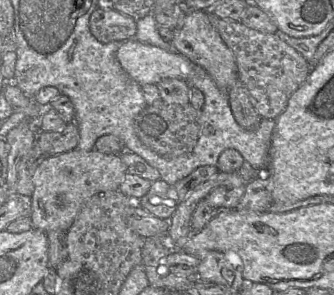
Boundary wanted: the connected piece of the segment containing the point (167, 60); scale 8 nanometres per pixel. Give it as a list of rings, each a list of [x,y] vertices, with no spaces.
[[[135,38],[124,41],[116,56],[122,68],[141,86],[158,84],[165,78],[186,80],[192,64],[178,52],[145,44]]]

